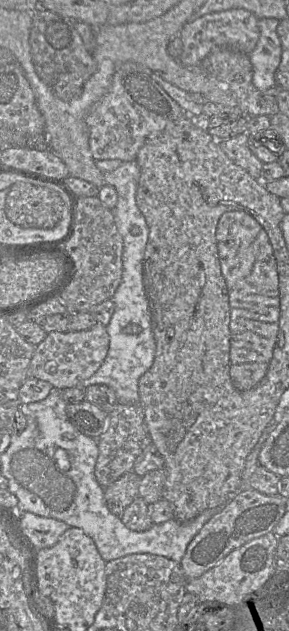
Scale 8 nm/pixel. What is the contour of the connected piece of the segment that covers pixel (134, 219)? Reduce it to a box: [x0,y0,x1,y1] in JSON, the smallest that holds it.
[76,161,156,404]

